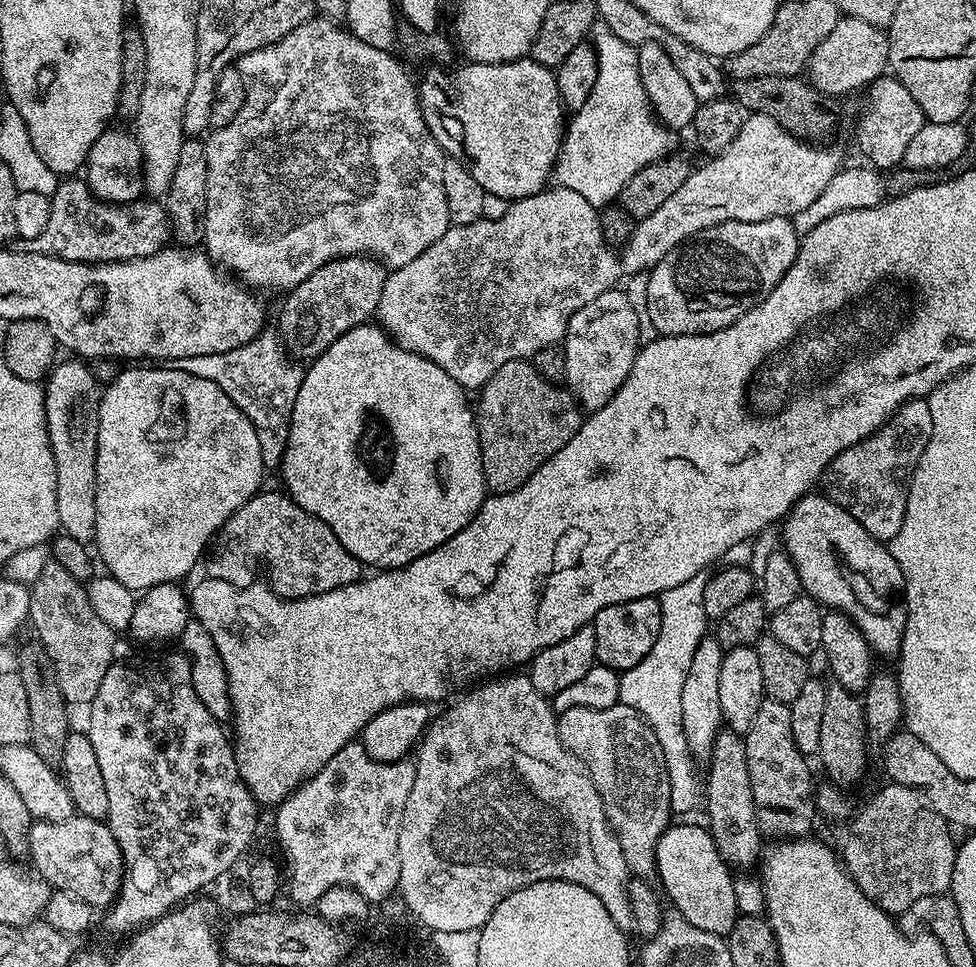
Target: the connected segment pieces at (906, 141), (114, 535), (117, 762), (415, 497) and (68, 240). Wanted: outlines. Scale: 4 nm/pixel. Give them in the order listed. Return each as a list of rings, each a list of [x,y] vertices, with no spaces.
[[[891,74],[879,76],[867,86],[866,94],[868,109],[856,124],[856,144],[861,154],[877,170],[891,170],[903,165],[907,147],[926,122],[918,102],[914,102],[914,94],[910,94],[910,90],[906,90],[906,86],[902,86],[902,82]]]
[[[128,366],[125,372],[120,372],[112,380],[109,388],[103,389],[100,397],[100,409],[98,410],[98,450],[96,451],[96,535],[94,545],[100,551],[100,560],[105,564],[107,575],[113,576],[122,586],[126,586],[131,592],[143,593],[146,588],[153,588],[159,584],[174,584],[183,581],[183,576],[195,566],[201,563],[210,541],[220,531],[220,527],[241,508],[242,505],[261,491],[266,475],[266,469],[262,462],[262,446],[258,446],[258,434],[234,406],[234,402],[214,382],[206,378],[198,378],[190,374],[180,366]]]
[[[183,651],[168,652],[165,656],[144,656],[141,660],[117,659],[106,670],[106,678],[98,686],[98,694],[92,699],[88,712],[88,725],[86,731],[90,743],[94,746],[94,755],[98,758],[98,767],[102,769],[102,779],[106,782],[106,795],[110,801],[110,814],[107,818],[109,830],[120,847],[124,859],[124,880],[120,883],[120,892],[116,900],[103,913],[104,928],[112,936],[124,936],[135,933],[137,930],[149,925],[159,916],[165,916],[173,908],[185,903],[189,898],[195,897],[203,888],[208,888],[219,876],[224,876],[244,856],[244,851],[252,842],[256,834],[256,811],[258,805],[252,797],[252,792],[244,784],[240,776],[240,767],[236,761],[236,749],[230,743],[230,736],[224,733],[225,725],[202,706],[202,698],[194,694],[190,662]]]
[[[369,322],[357,324],[355,328],[346,330],[333,342],[329,348],[315,360],[307,365],[302,386],[298,390],[298,398],[294,398],[294,410],[288,423],[288,441],[284,457],[280,459],[278,475],[284,479],[283,491],[302,510],[314,514],[334,534],[338,534],[338,542],[354,554],[361,565],[372,567],[372,570],[387,570],[389,568],[405,568],[410,562],[422,558],[430,550],[442,546],[458,530],[462,530],[472,521],[474,514],[482,507],[486,499],[486,485],[484,471],[482,470],[482,454],[480,453],[480,435],[476,429],[476,417],[473,405],[468,405],[465,389],[460,387],[442,366],[430,362],[418,355],[417,352],[407,352],[400,344],[397,344],[379,323]]]
[[[64,178],[50,198],[50,218],[38,238],[30,240],[17,239],[13,243],[16,252],[44,253],[47,256],[57,256],[79,264],[109,264],[123,260],[146,258],[158,251],[152,244],[148,231],[156,224],[156,212],[152,209],[153,201],[148,198],[132,200],[128,204],[111,204],[98,199],[90,190],[87,180],[83,178]]]

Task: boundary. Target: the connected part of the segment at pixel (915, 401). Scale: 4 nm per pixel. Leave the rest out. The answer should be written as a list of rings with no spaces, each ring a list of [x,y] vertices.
[[[913,398],[905,402],[899,412],[893,412],[888,423],[884,424],[872,436],[862,442],[842,450],[838,458],[826,466],[822,477],[822,492],[829,500],[842,506],[873,538],[881,542],[891,542],[894,534],[902,528],[902,518],[906,514],[906,498],[908,482],[916,468],[922,450],[926,450],[926,442],[930,442],[932,423],[930,422],[930,406],[927,399]]]

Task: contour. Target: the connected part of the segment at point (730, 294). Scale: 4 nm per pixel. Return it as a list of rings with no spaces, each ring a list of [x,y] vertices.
[[[783,216],[766,218],[762,222],[734,222],[731,220],[725,224],[716,224],[712,228],[707,228],[698,234],[694,234],[688,240],[683,240],[674,250],[670,250],[670,254],[666,254],[662,257],[662,259],[660,259],[660,261],[648,272],[646,306],[650,310],[650,322],[654,322],[657,333],[661,336],[693,336],[694,334],[717,332],[726,326],[730,326],[738,318],[742,318],[742,314],[746,314],[751,308],[756,307],[764,297],[770,294],[770,290],[774,290],[774,286],[778,286],[778,282],[782,282],[786,270],[790,270],[790,266],[798,254],[800,242],[801,237],[796,235],[791,219]]]

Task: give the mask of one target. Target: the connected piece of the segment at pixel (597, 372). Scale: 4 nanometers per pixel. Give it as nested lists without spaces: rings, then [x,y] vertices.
[[[611,288],[586,302],[570,318],[562,347],[566,354],[564,380],[576,403],[588,414],[606,406],[618,394],[618,386],[626,382],[626,374],[630,374],[630,366],[634,366],[636,353],[642,347],[638,314],[630,306],[627,291]]]

